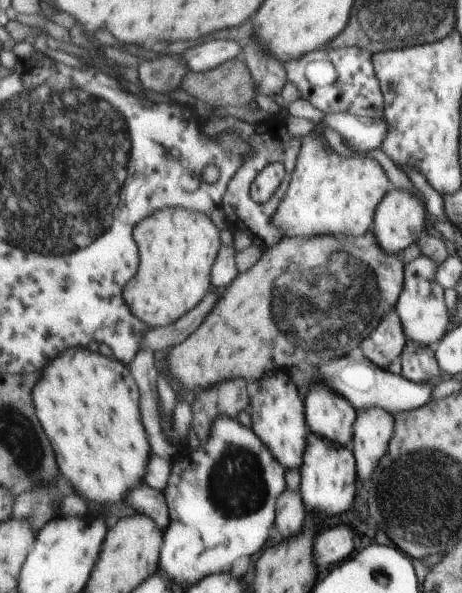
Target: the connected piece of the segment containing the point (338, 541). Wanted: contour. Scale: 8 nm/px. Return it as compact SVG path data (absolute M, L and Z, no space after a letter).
M324 526L316 538L315 556L317 566L323 566L323 574L331 570L331 566L339 564L339 560L347 560L355 550L355 532L351 526Z

